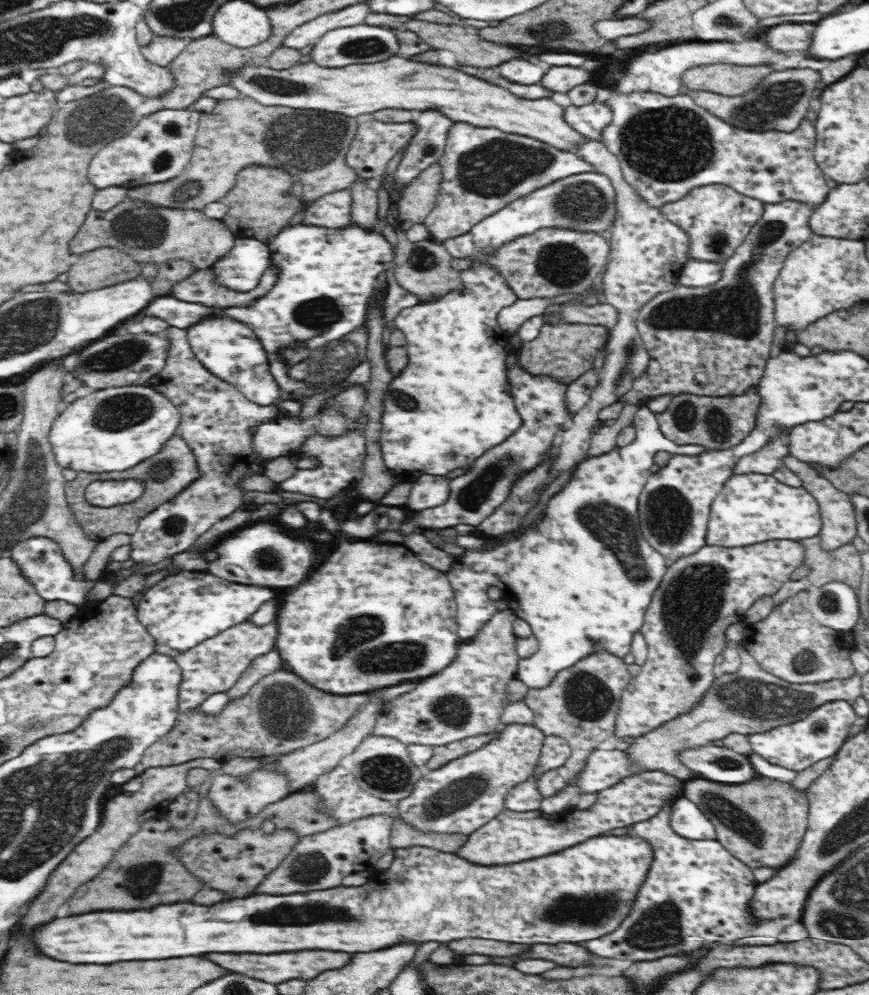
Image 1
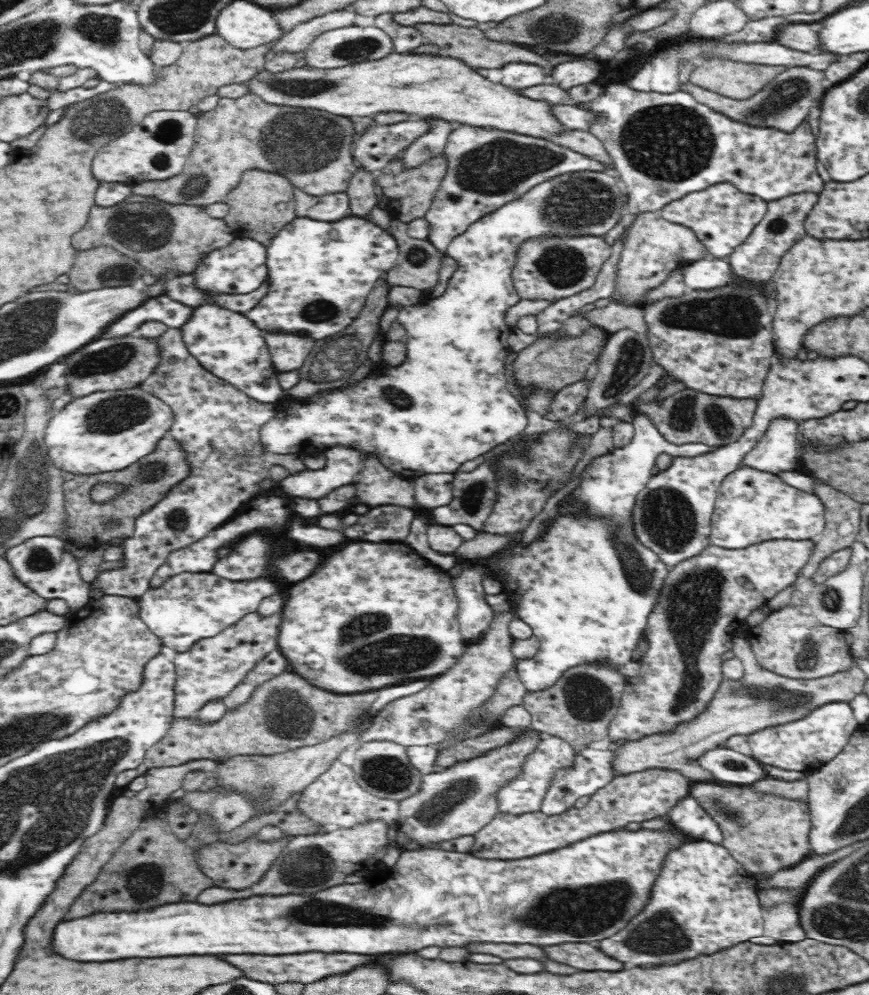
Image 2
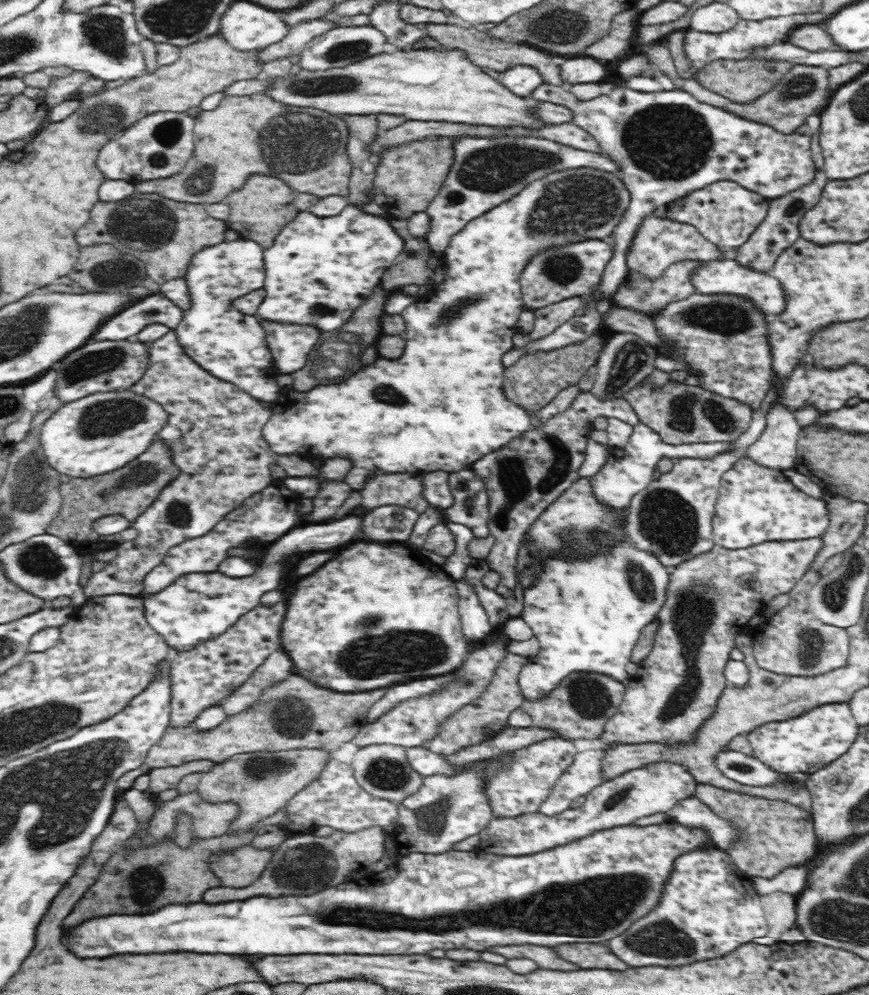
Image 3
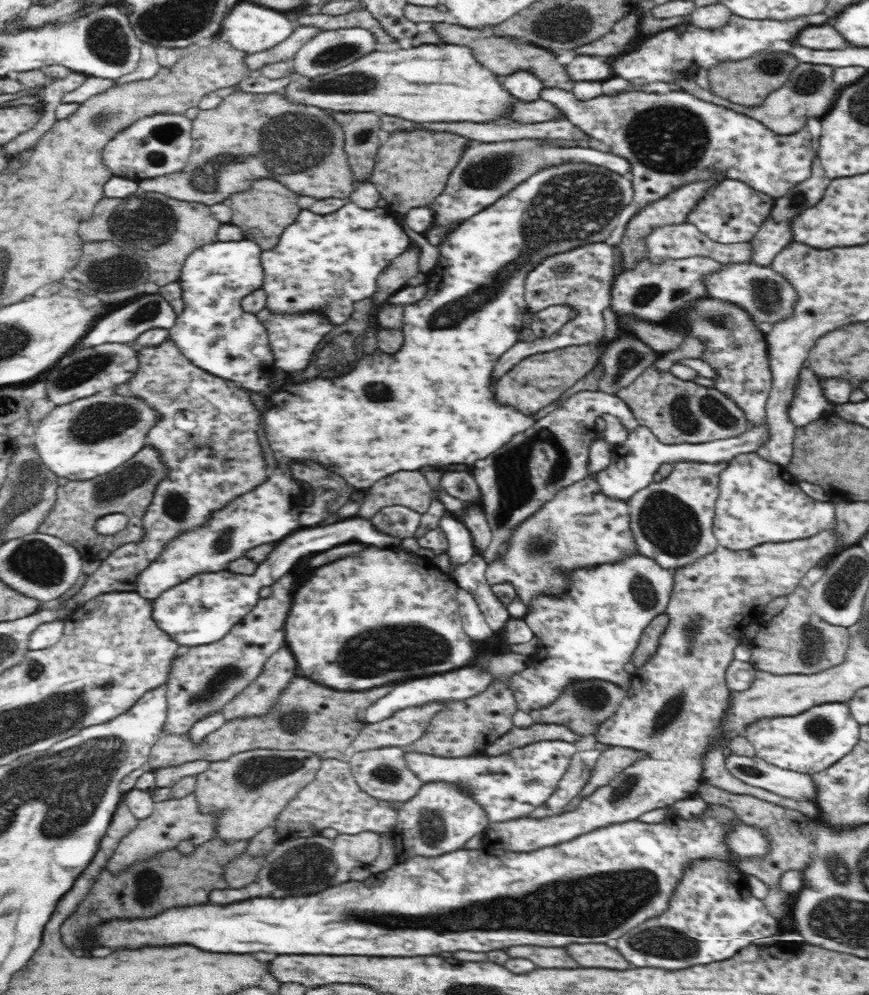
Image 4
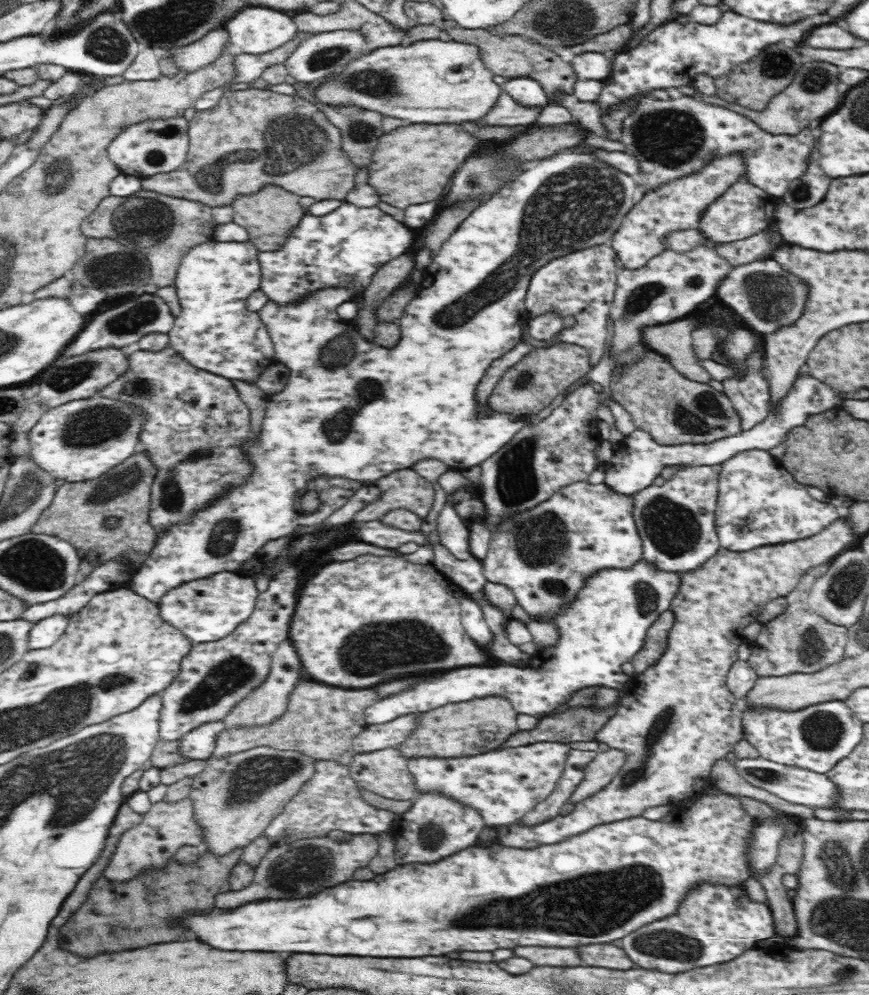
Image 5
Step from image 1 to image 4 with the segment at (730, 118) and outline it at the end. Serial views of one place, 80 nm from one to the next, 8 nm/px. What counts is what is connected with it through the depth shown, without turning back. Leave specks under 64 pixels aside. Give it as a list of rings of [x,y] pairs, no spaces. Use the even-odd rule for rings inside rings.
[[[798,64],[796,70],[790,74],[788,82],[780,90],[772,92],[764,100],[764,104],[758,107],[741,106],[728,102],[728,100],[719,98],[711,91],[702,90],[694,80],[678,80],[677,84],[685,92],[700,98],[702,101],[729,108],[740,114],[746,114],[746,116],[763,124],[770,131],[780,135],[796,134],[797,131],[806,126],[808,118],[812,118],[812,116],[823,117],[824,110],[828,110],[828,106],[832,106],[832,98],[836,96],[836,88],[834,88],[834,80],[832,80],[832,68],[830,66],[820,66],[820,64]]]

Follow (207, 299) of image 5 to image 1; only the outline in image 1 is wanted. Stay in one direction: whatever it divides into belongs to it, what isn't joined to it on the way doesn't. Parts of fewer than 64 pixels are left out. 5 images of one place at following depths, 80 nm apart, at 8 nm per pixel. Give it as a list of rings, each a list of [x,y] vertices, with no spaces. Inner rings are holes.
[[[252,237],[236,239],[236,244],[227,253],[228,258],[220,257],[220,262],[212,262],[212,275],[216,283],[228,286],[230,290],[248,292],[258,286],[260,277],[267,272],[270,265],[269,245]],[[210,316],[200,326],[188,328],[188,342],[206,369],[235,386],[249,401],[268,406],[279,400],[281,388],[270,372],[268,353],[248,325],[232,322],[232,317]]]

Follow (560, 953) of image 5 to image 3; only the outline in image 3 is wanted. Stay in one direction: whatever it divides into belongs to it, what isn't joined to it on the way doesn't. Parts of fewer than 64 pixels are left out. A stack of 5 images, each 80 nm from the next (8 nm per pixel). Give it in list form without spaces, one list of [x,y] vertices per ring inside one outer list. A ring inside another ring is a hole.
[[[500,946],[491,948],[492,952],[501,954],[504,958],[532,958],[538,968],[546,970],[576,970],[576,966],[564,962],[562,958],[556,958],[554,948],[544,948],[544,946]]]

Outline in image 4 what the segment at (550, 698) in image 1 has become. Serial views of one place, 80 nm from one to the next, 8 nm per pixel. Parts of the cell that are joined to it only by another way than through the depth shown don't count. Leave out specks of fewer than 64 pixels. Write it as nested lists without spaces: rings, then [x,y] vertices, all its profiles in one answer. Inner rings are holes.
[[[586,680],[586,682],[572,683],[572,686],[568,686],[554,702],[541,709],[532,709],[529,713],[535,723],[555,722],[555,724],[569,726],[575,734],[594,735],[596,730],[599,730],[599,725],[608,720],[627,697],[629,697],[628,691],[616,684],[604,680]]]

